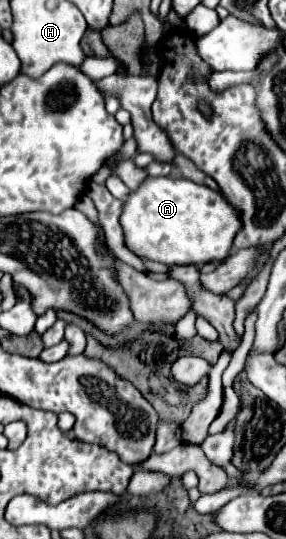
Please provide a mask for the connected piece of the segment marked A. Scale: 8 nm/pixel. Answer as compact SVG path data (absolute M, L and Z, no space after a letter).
M147 177L123 205L121 225L125 231L125 245L139 257L165 265L203 265L211 261L221 263L229 257L233 239L241 231L241 213L221 191L207 185L197 185L181 177Z

